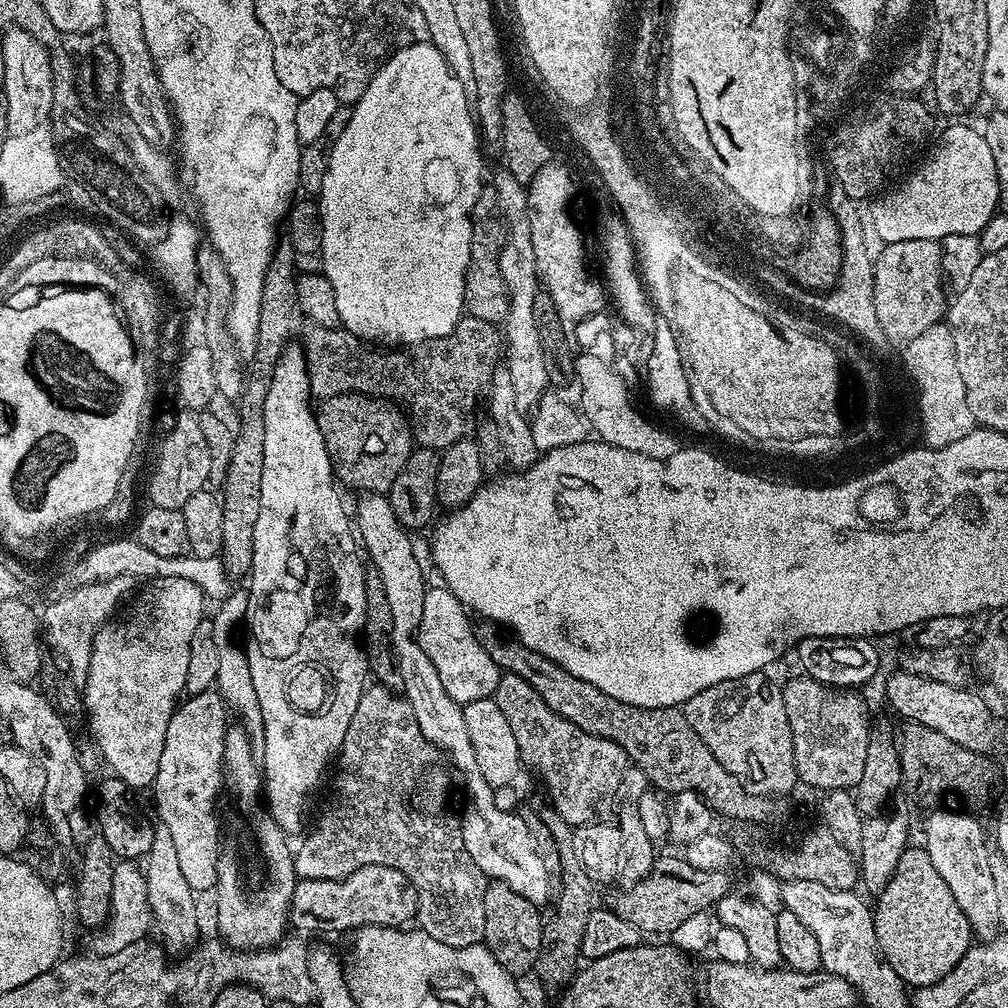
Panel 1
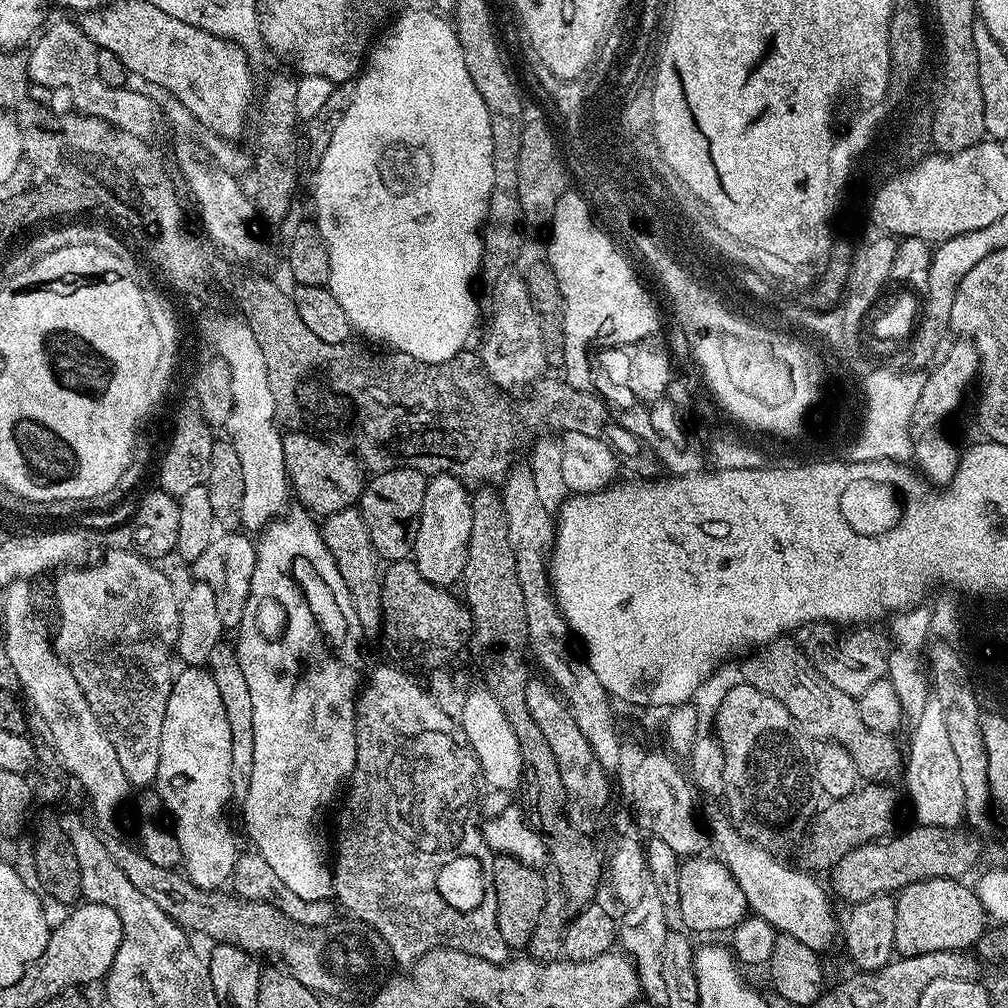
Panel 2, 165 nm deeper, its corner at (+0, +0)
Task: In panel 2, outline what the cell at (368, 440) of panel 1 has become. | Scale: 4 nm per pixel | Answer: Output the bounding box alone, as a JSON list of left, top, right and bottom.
[283,430,366,517]

